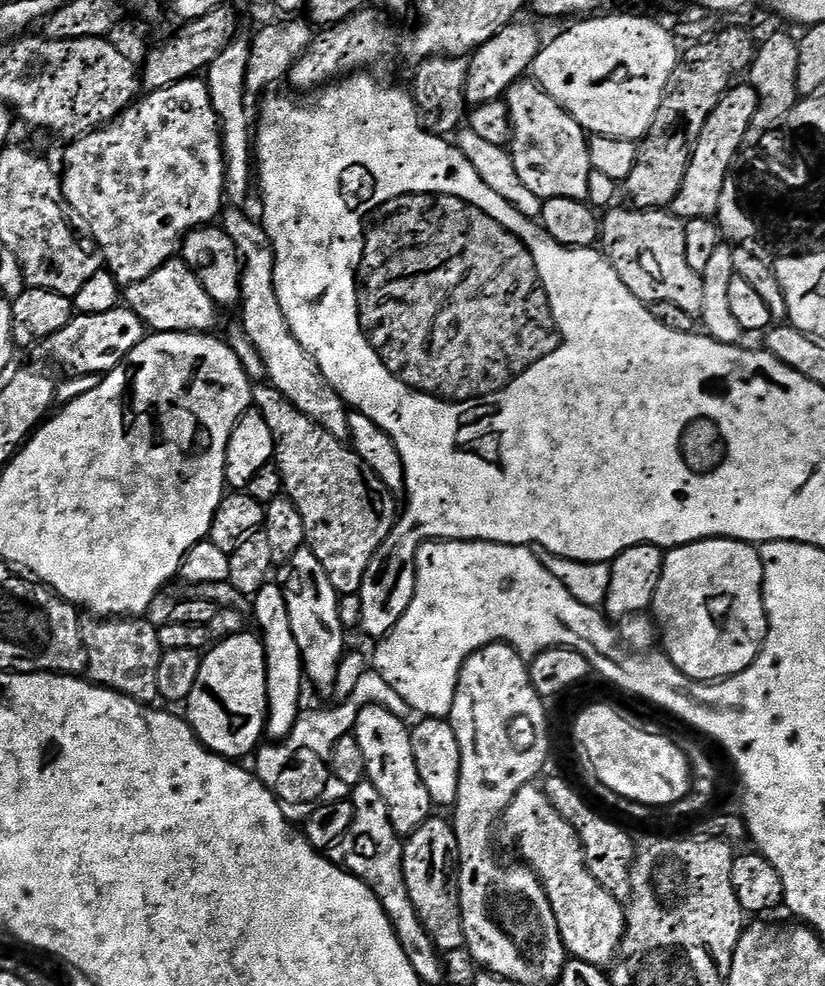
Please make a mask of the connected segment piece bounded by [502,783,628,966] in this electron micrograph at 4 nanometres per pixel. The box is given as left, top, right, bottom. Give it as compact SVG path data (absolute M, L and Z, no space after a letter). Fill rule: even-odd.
M531 783L518 790L504 811L502 832L503 828L505 838L516 843L521 856L519 859L544 884L569 957L597 966L611 965L619 953L620 943L624 941L624 930L628 926L625 905L614 899L596 881L594 874L590 874L578 834L570 822L558 814L543 787Z

